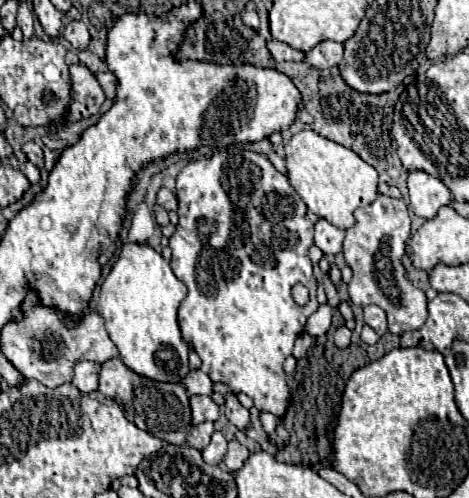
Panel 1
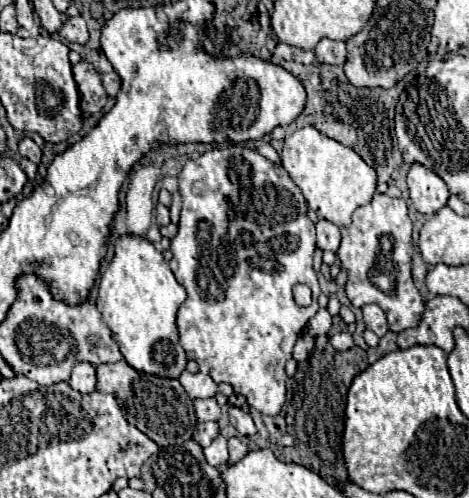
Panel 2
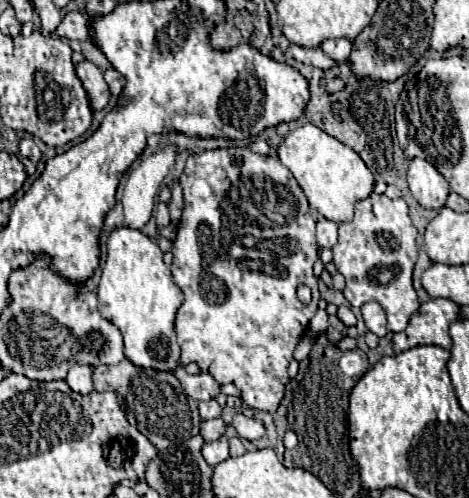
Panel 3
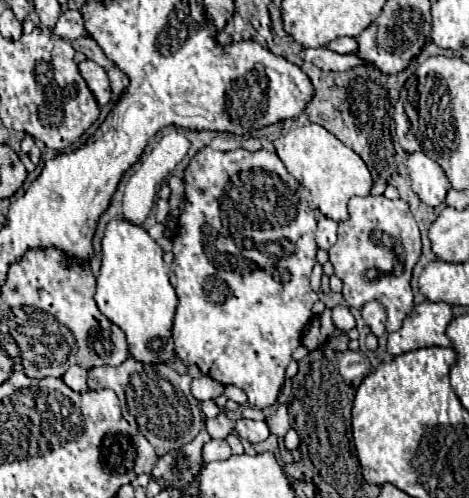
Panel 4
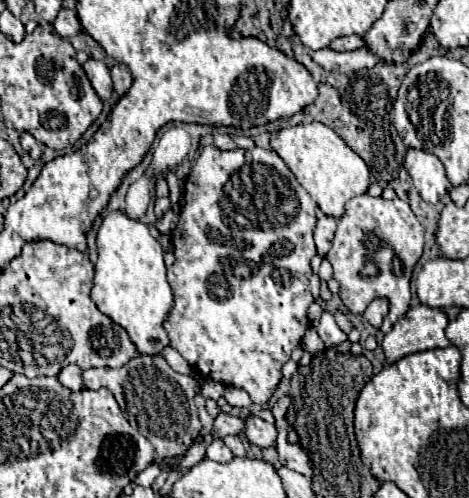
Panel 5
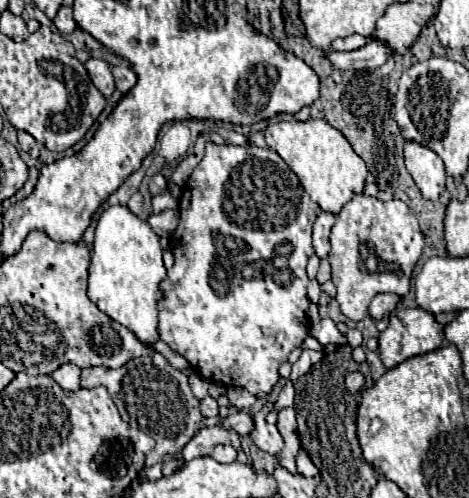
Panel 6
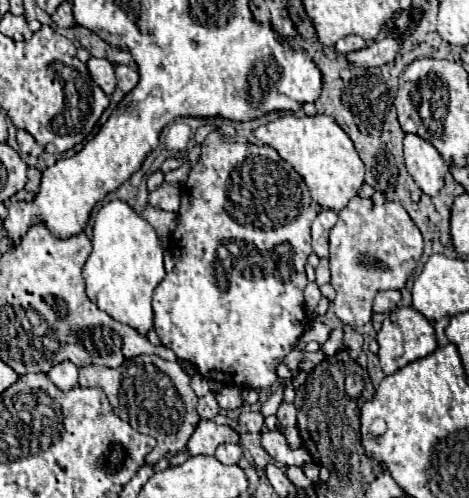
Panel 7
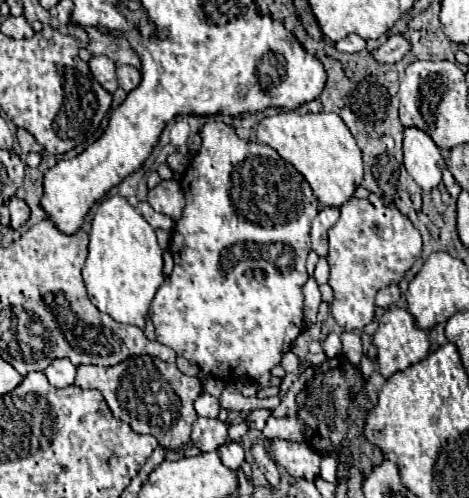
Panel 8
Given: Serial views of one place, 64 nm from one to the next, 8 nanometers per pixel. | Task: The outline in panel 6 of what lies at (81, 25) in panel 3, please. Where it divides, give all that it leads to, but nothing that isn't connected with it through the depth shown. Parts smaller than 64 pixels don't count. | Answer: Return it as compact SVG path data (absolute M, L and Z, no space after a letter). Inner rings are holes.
M62 6L62 8L58 10L56 18L54 18L54 24L56 24L56 28L58 28L62 34L72 32L72 30L76 28L76 22L74 22L74 18L72 18L72 8L70 8L70 6Z

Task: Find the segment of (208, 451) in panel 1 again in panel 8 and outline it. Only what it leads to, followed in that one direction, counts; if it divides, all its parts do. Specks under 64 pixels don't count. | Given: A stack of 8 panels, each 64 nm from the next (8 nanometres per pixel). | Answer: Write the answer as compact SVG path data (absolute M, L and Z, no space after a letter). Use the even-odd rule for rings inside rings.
M238 442L224 444L224 446L220 446L218 452L220 452L220 460L222 460L222 464L226 468L230 468L230 470L240 470L242 468L242 464L244 464L244 448Z

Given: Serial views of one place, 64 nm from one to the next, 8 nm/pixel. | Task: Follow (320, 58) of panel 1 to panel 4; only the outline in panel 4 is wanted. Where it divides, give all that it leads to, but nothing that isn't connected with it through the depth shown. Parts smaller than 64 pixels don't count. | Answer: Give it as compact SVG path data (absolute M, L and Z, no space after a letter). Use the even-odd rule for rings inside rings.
M346 36L346 38L332 40L332 44L328 44L328 48L334 50L334 52L340 52L340 54L350 54L350 52L358 50L358 42L356 42L356 38Z

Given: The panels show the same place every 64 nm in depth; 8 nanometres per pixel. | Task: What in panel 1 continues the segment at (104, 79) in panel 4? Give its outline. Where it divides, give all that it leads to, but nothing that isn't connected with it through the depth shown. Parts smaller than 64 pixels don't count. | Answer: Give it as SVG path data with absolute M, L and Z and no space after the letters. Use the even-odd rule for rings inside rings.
M84 64L70 66L70 82L72 82L72 108L68 114L68 122L90 118L100 112L106 96L96 80L96 76Z

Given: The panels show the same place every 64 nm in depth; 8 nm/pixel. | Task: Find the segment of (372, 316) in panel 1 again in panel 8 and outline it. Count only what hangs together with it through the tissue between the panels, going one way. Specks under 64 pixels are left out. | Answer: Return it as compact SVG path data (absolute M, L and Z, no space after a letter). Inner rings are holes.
M390 284L390 286L382 288L382 290L376 294L376 306L388 308L388 306L392 306L398 298L400 298L400 288L398 288L398 284Z

